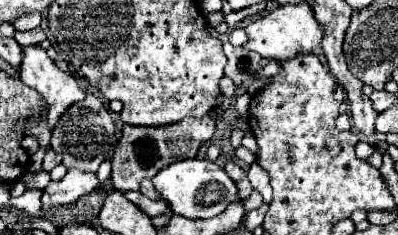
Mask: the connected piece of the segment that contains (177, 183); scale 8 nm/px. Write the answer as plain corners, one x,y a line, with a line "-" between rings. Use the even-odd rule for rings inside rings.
201,158
179,160
171,166
165,166
153,176
153,186
159,196
169,204
171,212
183,218
213,218
215,214
225,210
225,206
237,200
237,186
227,176
227,172
215,162

